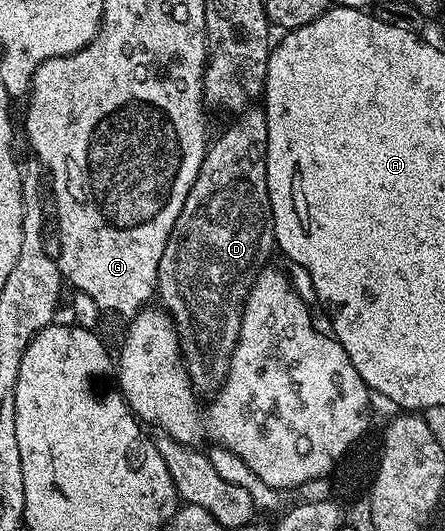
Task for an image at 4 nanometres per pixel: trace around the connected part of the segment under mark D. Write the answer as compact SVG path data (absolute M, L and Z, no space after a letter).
M252 105L238 112L235 124L220 137L212 142L207 148L207 156L203 159L201 169L191 186L189 197L185 197L185 205L169 233L169 241L165 245L165 253L161 253L161 265L159 266L159 285L157 288L157 299L162 310L171 316L171 322L175 324L175 332L179 335L179 353L183 357L183 365L187 369L187 376L191 379L191 385L196 392L211 391L218 392L219 388L231 374L231 358L235 352L235 346L239 343L241 333L241 317L243 316L243 301L248 291L253 289L259 274L263 268L268 266L271 250L276 250L275 222L271 212L271 202L267 192L267 113L262 106Z

